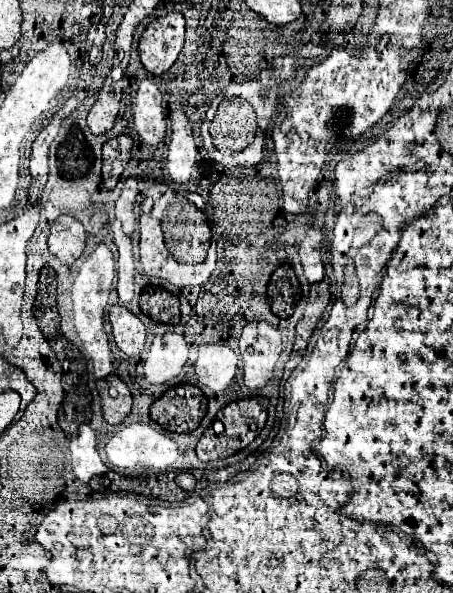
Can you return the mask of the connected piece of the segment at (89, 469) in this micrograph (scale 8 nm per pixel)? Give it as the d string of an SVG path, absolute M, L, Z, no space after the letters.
M80 427L78 435L70 439L70 453L72 453L72 469L74 475L88 483L96 475L104 475L108 467L102 463L98 451L96 451L96 437L90 427Z

